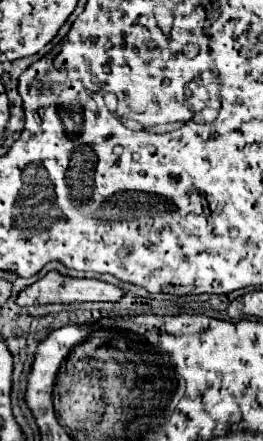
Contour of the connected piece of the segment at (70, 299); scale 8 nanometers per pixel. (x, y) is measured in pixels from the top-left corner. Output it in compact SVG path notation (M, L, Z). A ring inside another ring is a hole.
M56 271L26 287L16 303L20 307L46 303L82 303L82 301L120 301L124 291L116 285L98 279L72 279Z

